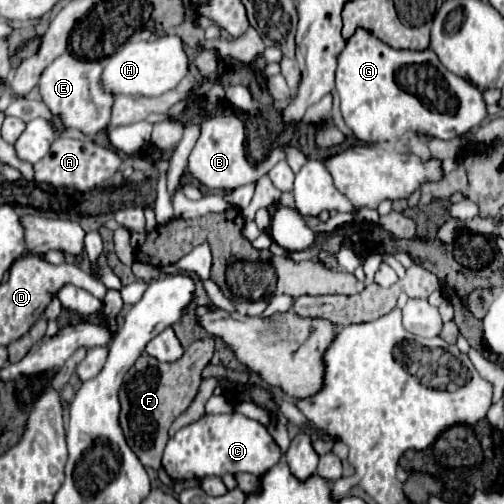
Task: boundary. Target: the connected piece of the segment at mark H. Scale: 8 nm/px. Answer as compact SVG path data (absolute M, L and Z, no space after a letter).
M162 35L152 41L126 41L104 61L102 85L110 93L156 97L174 89L188 75L188 55L178 35Z

